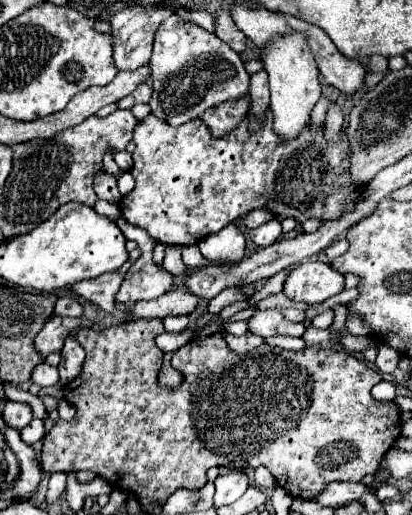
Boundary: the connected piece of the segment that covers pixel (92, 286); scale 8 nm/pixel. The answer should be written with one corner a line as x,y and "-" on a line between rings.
113,271
113,273
103,273
91,281
79,281
79,285
73,285
71,289
85,297
87,301
99,305
105,313
108,313
121,321
134,319
134,314
130,309
118,310
115,308
115,293
119,291
125,275

